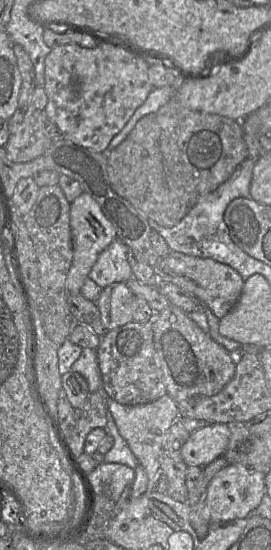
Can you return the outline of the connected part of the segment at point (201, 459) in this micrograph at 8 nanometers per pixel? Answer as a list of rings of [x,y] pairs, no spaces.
[[[214,423],[190,434],[182,448],[182,459],[187,466],[205,467],[227,450],[231,431],[228,424]]]

